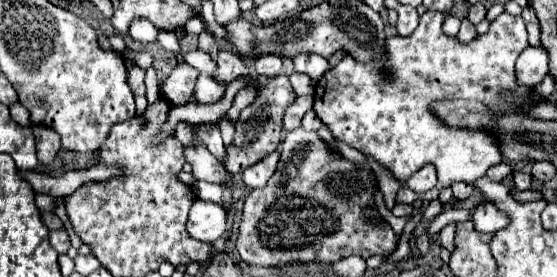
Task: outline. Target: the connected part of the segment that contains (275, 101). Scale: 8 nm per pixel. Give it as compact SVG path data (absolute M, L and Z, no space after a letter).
M280 74L276 78L272 78L270 82L266 82L260 88L258 98L254 100L254 104L250 104L248 108L244 108L240 112L240 118L236 122L236 132L234 132L234 142L230 146L226 146L226 156L224 156L224 168L230 174L240 174L246 168L254 166L256 162L260 162L262 158L266 158L268 154L272 154L278 144L280 144L280 130L282 130L282 114L284 110L294 104L296 94L290 86L288 76Z

